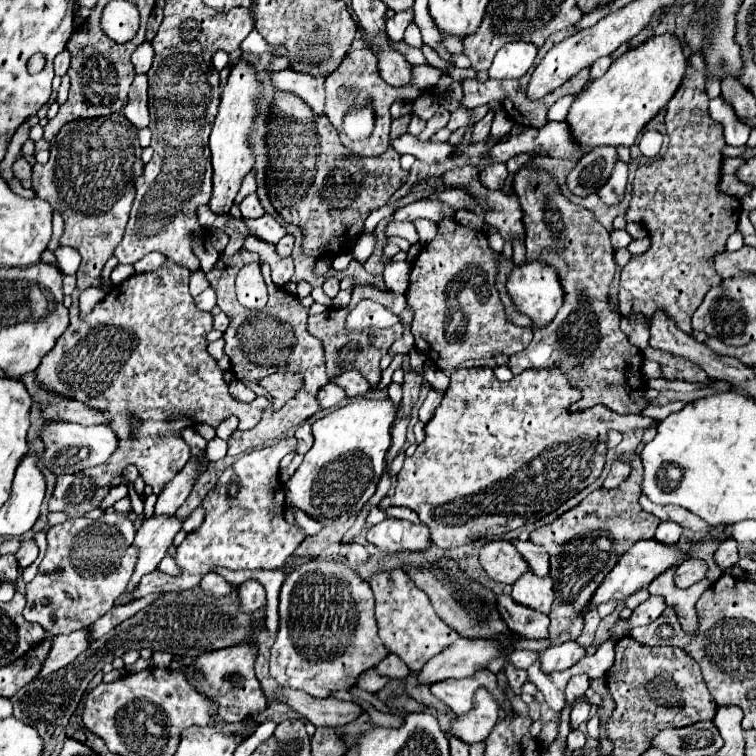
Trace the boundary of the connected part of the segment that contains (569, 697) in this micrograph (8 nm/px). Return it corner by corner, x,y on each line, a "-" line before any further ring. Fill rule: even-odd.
581,674
581,676
573,676
565,688
565,706
571,706
579,696
583,696
587,692
587,688
591,686
591,678

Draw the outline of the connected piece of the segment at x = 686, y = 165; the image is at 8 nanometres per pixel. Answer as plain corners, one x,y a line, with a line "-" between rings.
689,66
675,96
667,104
665,114
665,126
669,136
667,154
663,158
647,162
645,166
639,166
633,180
633,198
627,210
627,220
629,222
637,220
649,230
651,248
641,256
633,256
631,262
621,268
619,292
617,292
621,316
641,314
647,322
651,322
653,314
657,310
663,310
677,324
677,328
689,336
693,334
691,330
693,312
703,302
703,296
721,282
719,274
713,268
713,258
725,252
725,242
737,230
741,214
739,200
733,196
725,196
717,190
723,160
721,148
725,146
725,138
721,124
711,120
711,116
707,114
707,106
709,98
705,92
705,76

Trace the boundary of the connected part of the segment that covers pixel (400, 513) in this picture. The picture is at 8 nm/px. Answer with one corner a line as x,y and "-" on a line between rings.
391,506
391,508
387,508
385,510
385,514
389,516
389,518
397,518
397,520
409,520
409,522
419,522
419,516
413,512
413,510
409,510
409,508
399,508
399,506

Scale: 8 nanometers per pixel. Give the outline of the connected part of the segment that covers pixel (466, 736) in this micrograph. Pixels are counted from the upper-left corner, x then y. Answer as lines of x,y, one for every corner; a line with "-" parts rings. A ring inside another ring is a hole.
479,690
475,694
473,708
467,714
455,716
453,722
451,722
451,717
454,713
450,709
444,713
427,707
422,712
436,717
441,729
445,732
449,730
447,736
455,736
463,740
465,744
483,742
483,738
487,738
487,734
491,732
491,726
495,726
497,722
497,702
491,700
491,694
487,694
485,690

